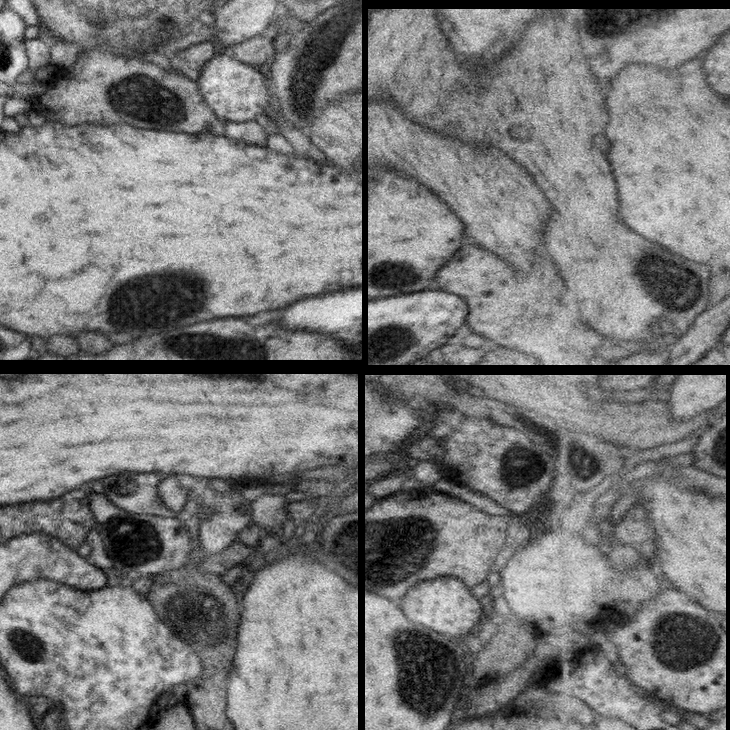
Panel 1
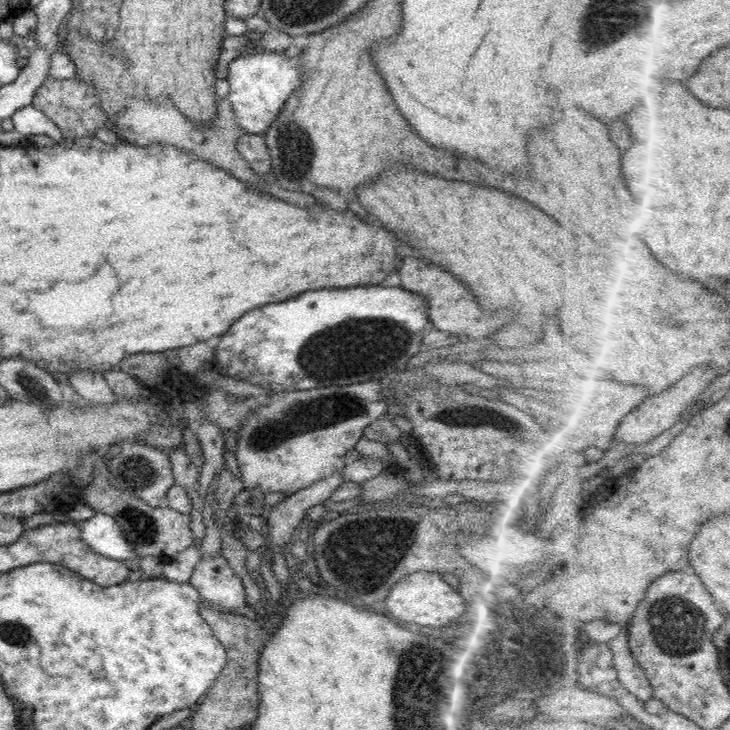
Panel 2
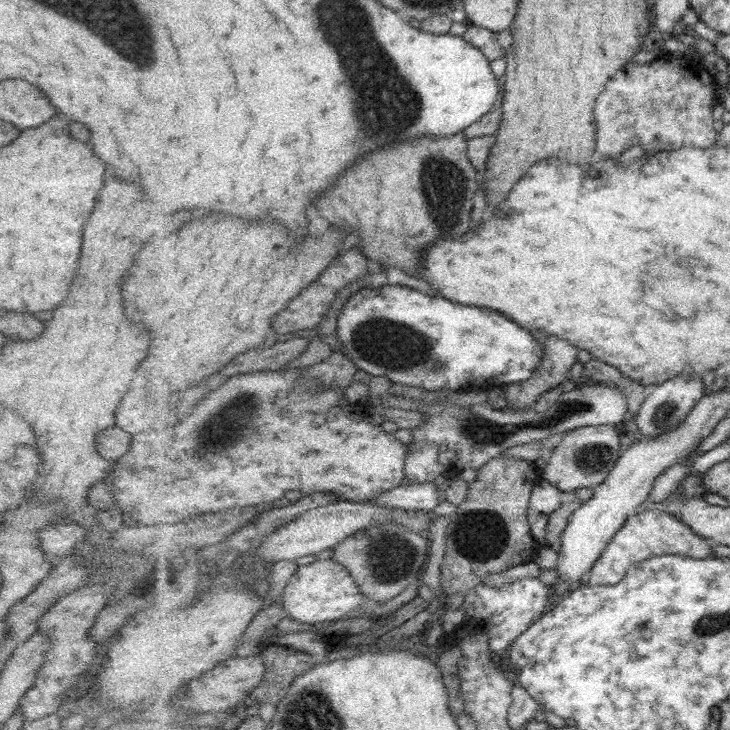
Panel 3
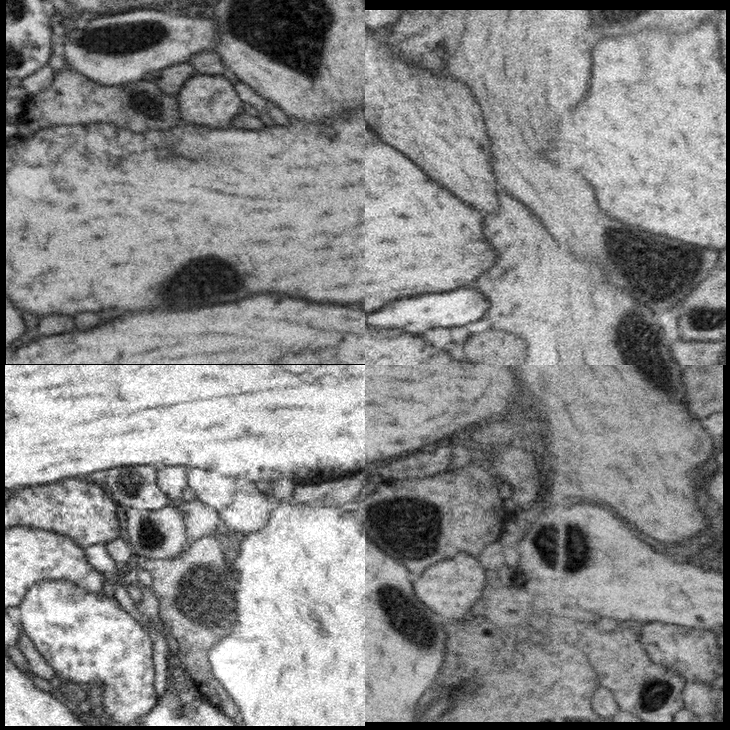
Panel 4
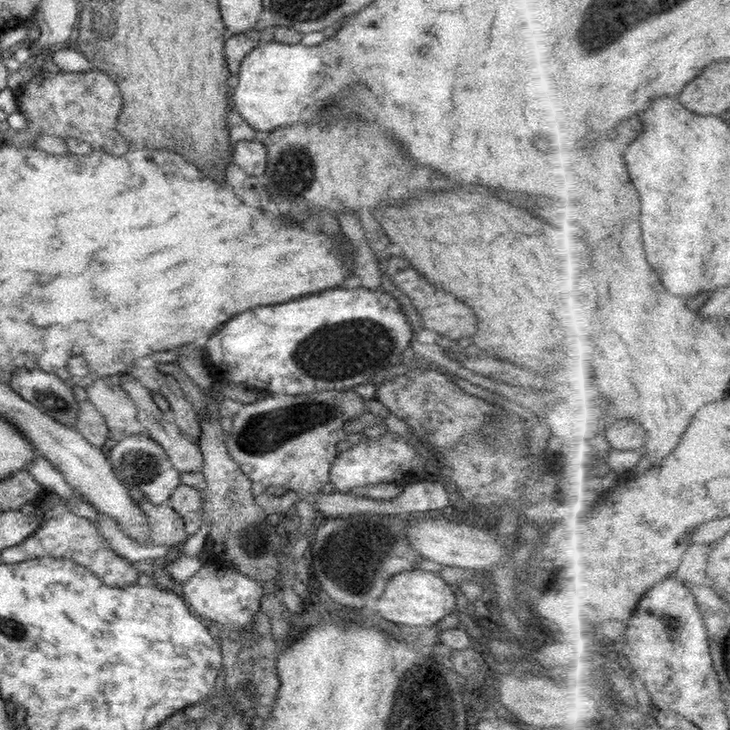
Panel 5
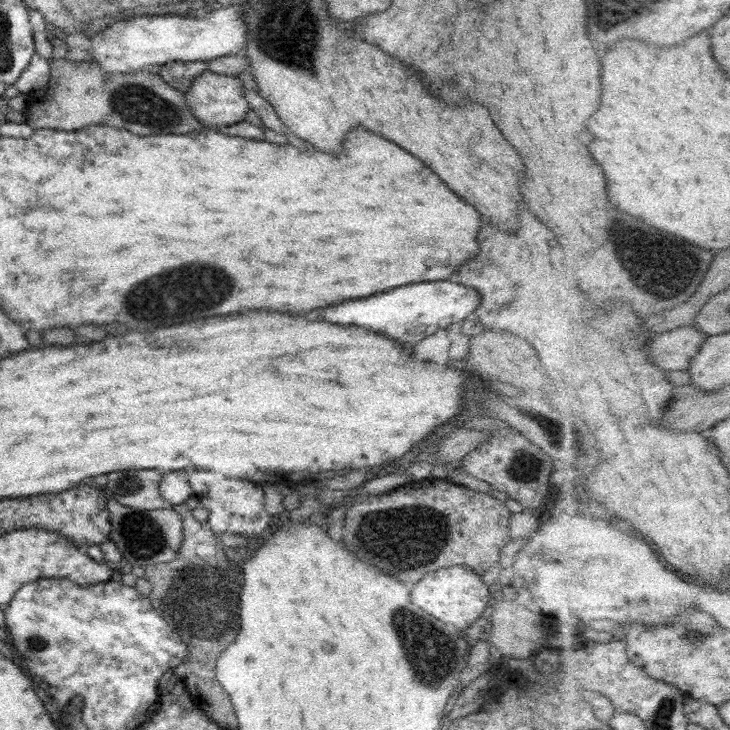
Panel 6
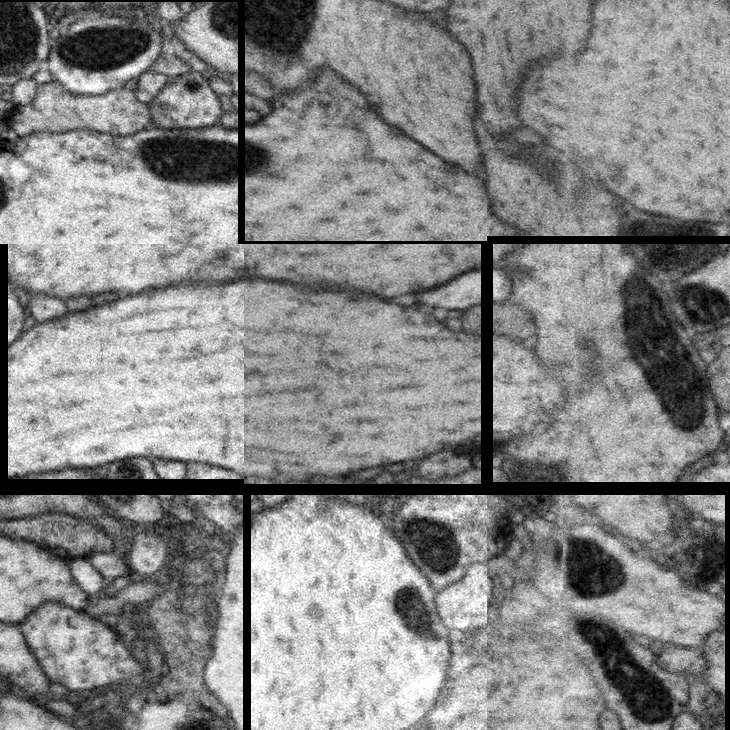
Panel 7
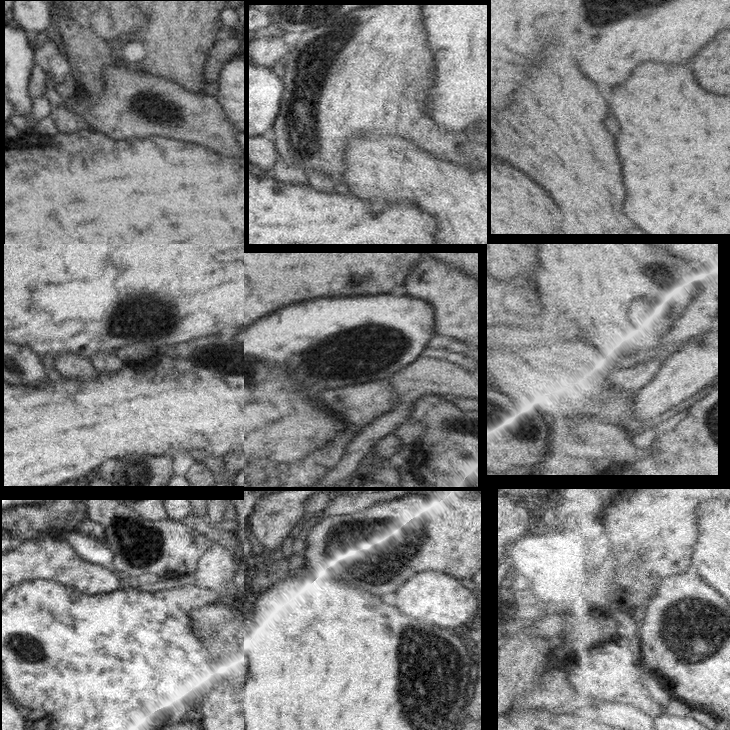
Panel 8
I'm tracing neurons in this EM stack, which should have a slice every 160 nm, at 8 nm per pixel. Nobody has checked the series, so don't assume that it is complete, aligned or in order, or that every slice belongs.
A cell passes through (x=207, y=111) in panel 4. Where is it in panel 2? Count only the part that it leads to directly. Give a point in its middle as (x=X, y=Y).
(x=259, y=82)

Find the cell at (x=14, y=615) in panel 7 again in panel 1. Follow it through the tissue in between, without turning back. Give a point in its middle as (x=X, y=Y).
(x=37, y=556)

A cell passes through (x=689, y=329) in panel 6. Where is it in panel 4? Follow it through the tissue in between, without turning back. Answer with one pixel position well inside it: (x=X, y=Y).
(x=693, y=357)

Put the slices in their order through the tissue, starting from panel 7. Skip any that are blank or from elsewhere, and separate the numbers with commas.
7, 4, 6, 1, 8, 2, 5, 3

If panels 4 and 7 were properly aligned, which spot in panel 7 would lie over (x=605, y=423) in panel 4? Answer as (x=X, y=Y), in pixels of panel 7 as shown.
(x=619, y=426)

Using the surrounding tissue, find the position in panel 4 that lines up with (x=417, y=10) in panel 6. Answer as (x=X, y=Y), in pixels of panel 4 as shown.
(x=412, y=19)

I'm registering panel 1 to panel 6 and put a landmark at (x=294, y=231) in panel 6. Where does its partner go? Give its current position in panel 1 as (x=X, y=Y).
(x=291, y=226)

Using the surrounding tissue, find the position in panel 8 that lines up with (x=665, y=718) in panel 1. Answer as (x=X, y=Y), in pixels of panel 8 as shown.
(x=683, y=708)

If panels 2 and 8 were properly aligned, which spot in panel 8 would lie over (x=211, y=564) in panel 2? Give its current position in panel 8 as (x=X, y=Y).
(x=211, y=574)

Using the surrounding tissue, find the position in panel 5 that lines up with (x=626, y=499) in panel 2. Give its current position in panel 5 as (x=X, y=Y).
(x=624, y=500)

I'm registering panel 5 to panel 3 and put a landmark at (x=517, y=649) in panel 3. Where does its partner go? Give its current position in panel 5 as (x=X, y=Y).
(x=212, y=653)

